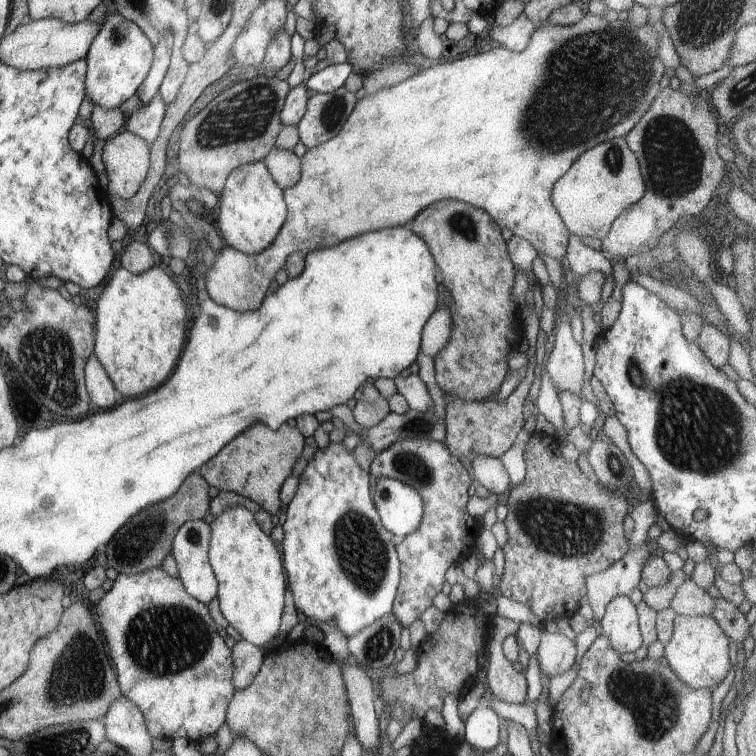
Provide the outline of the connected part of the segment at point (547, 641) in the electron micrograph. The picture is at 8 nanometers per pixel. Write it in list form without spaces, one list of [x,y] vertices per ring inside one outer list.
[[[542,630],[535,653],[539,670],[548,679],[563,674],[575,662],[574,642],[561,633],[548,633]]]

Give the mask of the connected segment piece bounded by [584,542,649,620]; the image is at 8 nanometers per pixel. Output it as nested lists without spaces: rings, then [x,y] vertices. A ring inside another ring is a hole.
[[[645,542],[637,550],[630,550],[605,570],[589,575],[584,582],[587,604],[590,606],[593,619],[599,620],[604,615],[607,603],[616,596],[629,595],[632,588],[639,584],[640,570],[649,558]]]

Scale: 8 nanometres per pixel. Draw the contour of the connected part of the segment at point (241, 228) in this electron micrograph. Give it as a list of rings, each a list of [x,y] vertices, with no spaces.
[[[263,161],[235,167],[225,179],[219,194],[216,228],[225,245],[243,254],[256,255],[277,236],[286,217],[282,190],[275,184]]]

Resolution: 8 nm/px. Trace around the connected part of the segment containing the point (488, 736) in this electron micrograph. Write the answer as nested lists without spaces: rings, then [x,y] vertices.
[[[487,704],[479,705],[464,722],[463,740],[471,747],[489,751],[499,740],[499,717]]]

